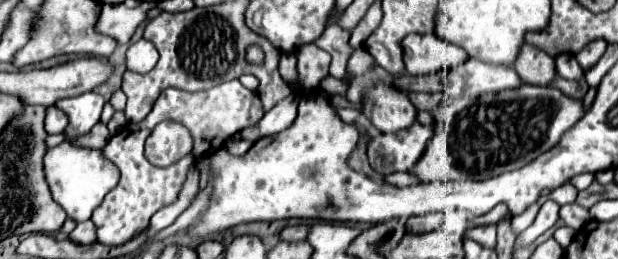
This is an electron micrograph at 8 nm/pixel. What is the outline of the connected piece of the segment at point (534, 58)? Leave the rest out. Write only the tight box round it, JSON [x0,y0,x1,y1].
[514,44,556,86]

